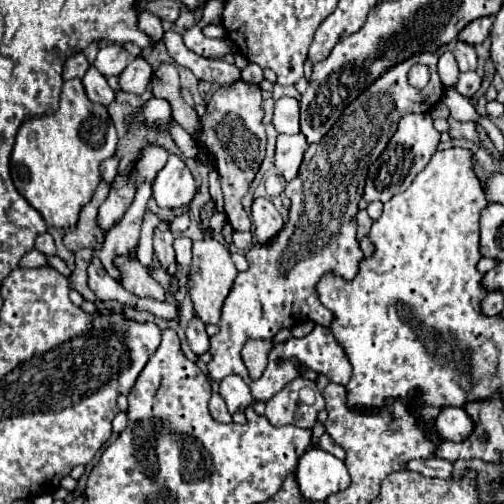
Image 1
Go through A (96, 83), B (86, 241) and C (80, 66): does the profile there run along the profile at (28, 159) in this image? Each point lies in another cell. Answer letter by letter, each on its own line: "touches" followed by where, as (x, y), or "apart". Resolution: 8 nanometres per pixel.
A: touches (89, 98)
B: touches (86, 203)
C: touches (73, 78)

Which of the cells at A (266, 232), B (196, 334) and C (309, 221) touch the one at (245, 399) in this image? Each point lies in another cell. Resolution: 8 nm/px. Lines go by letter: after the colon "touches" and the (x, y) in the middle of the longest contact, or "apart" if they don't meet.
A: apart
B: apart
C: touches (243, 380)

